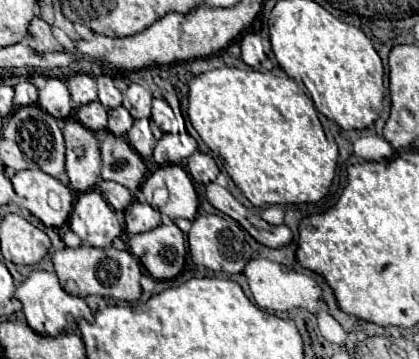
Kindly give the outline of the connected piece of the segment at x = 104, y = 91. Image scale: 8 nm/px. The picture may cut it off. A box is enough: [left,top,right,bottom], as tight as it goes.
[97,74,123,108]

